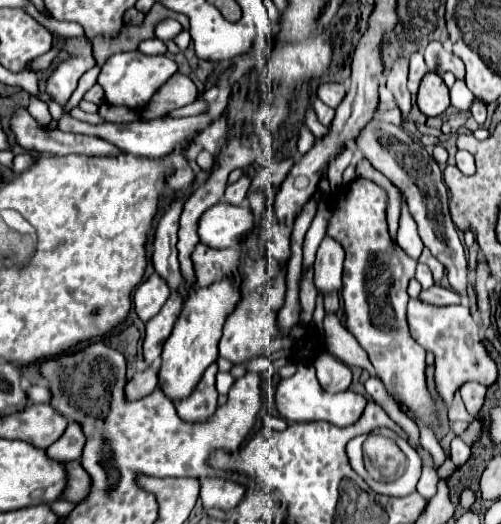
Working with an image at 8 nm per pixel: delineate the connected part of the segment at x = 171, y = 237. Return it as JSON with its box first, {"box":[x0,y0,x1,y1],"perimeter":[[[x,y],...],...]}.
{"box":[153,199,185,289],"perimeter":[[[185,199],[171,201],[165,207],[163,217],[157,223],[155,237],[153,237],[153,267],[155,271],[169,283],[171,289],[183,287],[179,261],[177,261],[177,231],[179,231],[179,215],[183,211]]]}

